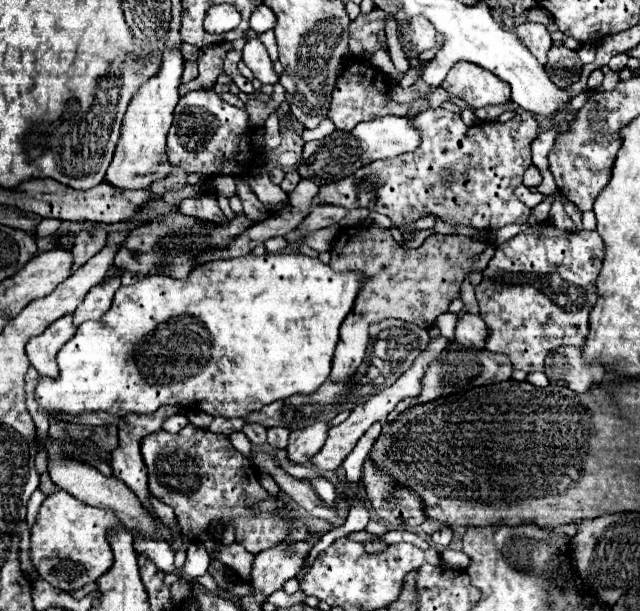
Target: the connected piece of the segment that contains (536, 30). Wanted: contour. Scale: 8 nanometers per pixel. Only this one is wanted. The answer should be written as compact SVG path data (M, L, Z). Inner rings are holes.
M524 22L516 28L516 34L522 38L526 48L536 56L536 60L540 64L546 64L546 54L552 48L552 38L546 26L536 22Z

